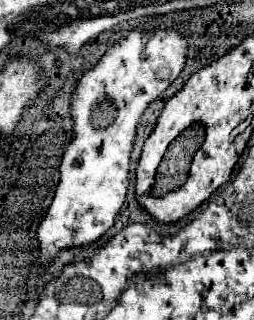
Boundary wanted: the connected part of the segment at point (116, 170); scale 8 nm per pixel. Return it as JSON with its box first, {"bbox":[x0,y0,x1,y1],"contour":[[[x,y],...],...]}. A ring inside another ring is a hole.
{"bbox":[38,29,188,265],"contour":[[[176,29],[130,31],[124,39],[112,43],[106,53],[92,65],[76,83],[70,97],[70,117],[74,123],[74,139],[66,145],[60,163],[60,183],[54,201],[40,223],[38,241],[42,251],[42,265],[46,265],[58,251],[74,245],[86,245],[100,239],[112,225],[124,205],[130,185],[130,153],[136,139],[136,127],[148,105],[166,91],[166,87],[182,73],[186,65],[188,39]]]}

